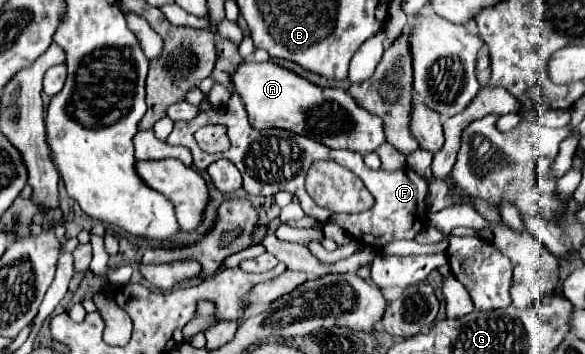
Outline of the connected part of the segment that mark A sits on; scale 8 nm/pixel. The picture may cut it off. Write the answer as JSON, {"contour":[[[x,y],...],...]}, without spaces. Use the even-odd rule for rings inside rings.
{"contour":[[[244,60],[230,72],[230,80],[234,92],[246,104],[252,128],[290,130],[294,134],[322,142],[328,148],[346,148],[360,154],[374,152],[384,142],[382,120],[378,116],[362,112],[346,90],[318,88],[272,62],[258,64]]]}

